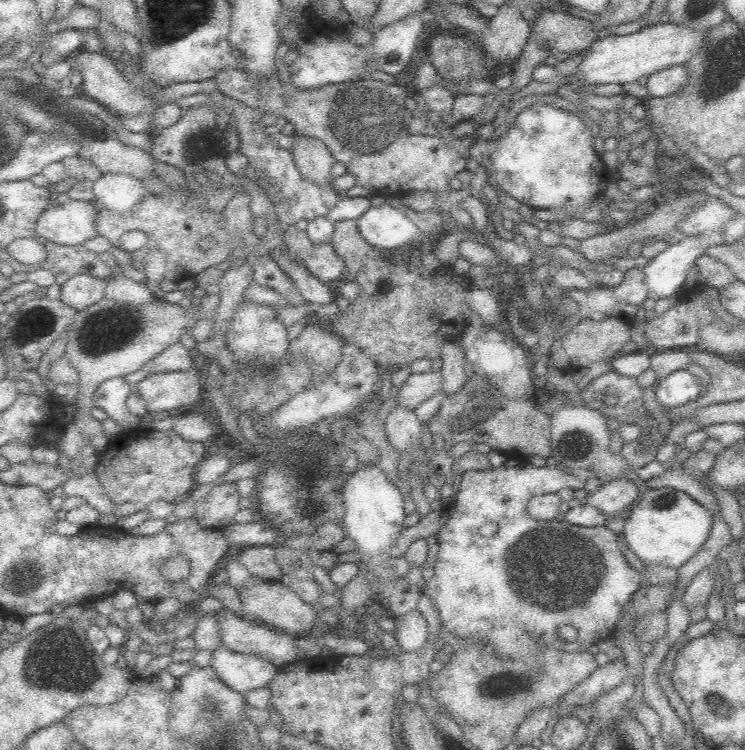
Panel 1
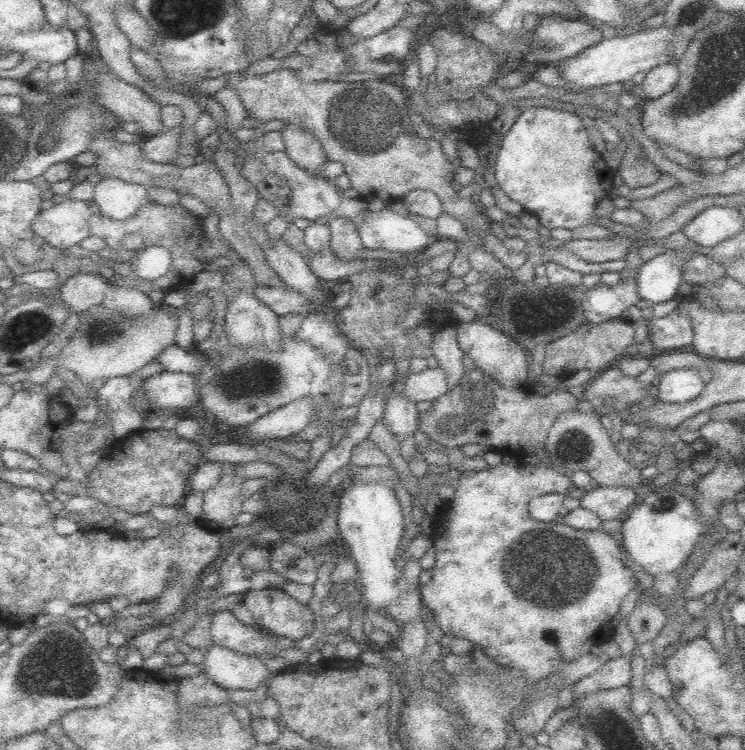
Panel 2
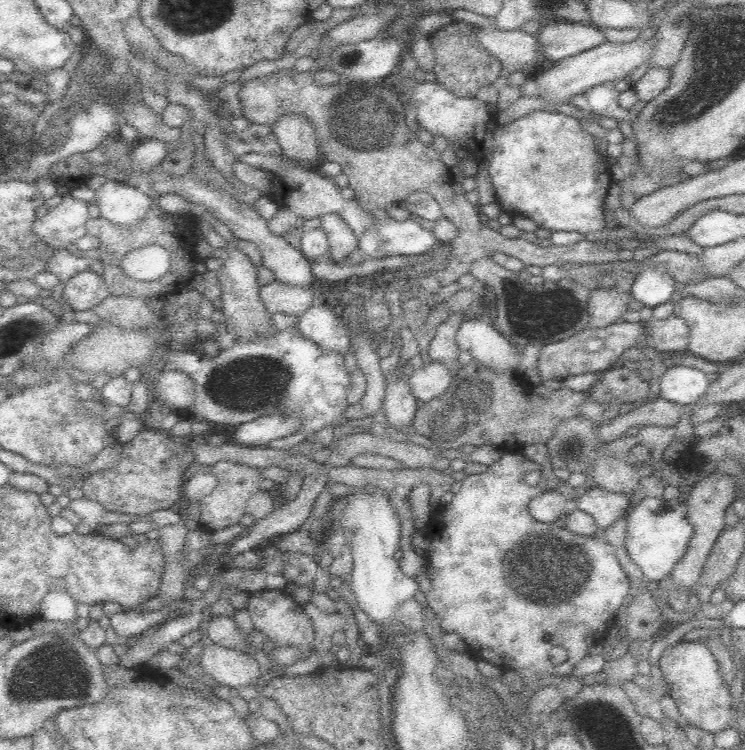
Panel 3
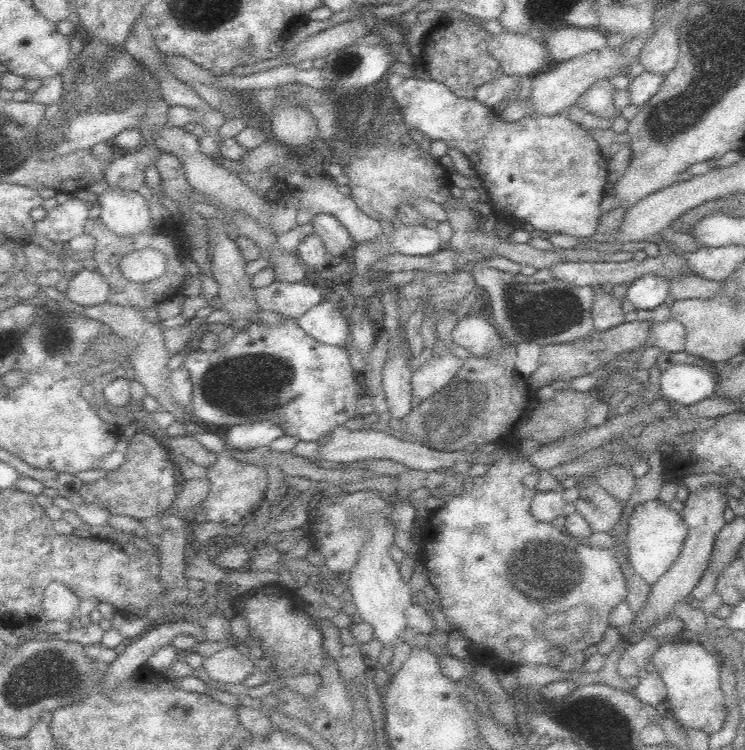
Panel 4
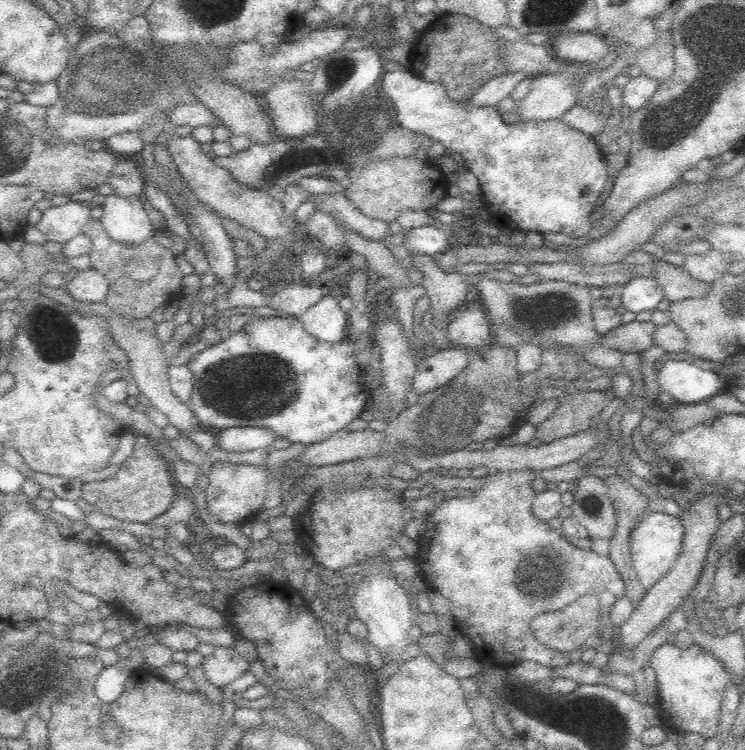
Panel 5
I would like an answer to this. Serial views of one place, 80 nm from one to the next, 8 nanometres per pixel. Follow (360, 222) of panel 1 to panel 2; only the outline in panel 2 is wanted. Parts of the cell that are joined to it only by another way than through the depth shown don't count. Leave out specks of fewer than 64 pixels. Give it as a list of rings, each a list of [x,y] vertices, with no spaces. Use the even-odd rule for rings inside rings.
[[[387,204],[379,211],[370,211],[357,229],[364,248],[384,248],[398,257],[407,252],[425,253],[434,240],[415,220],[400,216],[396,210],[387,208]]]

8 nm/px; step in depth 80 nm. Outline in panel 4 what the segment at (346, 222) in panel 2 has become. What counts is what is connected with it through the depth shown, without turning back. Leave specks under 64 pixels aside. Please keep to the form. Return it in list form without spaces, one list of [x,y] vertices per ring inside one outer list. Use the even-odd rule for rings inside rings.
[[[331,213],[316,214],[312,221],[312,232],[320,235],[328,254],[343,257],[344,252],[353,249],[355,240],[348,229]]]

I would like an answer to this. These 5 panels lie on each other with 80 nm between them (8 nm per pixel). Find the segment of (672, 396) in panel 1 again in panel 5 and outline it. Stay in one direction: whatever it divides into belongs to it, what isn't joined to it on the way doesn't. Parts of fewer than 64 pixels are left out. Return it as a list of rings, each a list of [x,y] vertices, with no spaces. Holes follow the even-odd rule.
[[[666,360],[655,378],[661,390],[687,405],[722,392],[725,375],[723,370],[704,370],[692,360]]]

